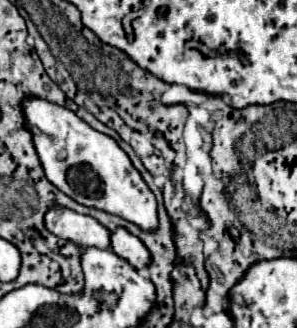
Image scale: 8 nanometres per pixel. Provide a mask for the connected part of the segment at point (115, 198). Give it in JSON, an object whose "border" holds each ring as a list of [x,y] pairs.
{"border":[[[23,97],[21,111],[27,131],[33,135],[37,157],[47,179],[81,205],[119,215],[141,229],[157,227],[157,201],[123,149],[107,135],[89,127],[71,109],[39,97]]]}

